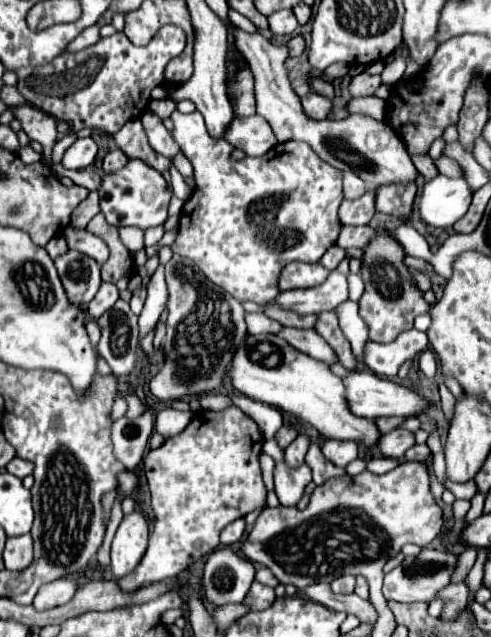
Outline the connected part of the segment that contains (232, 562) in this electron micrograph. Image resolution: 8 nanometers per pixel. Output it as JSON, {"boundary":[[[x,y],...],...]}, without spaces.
{"boundary":[[[219,547],[205,561],[203,589],[213,605],[241,603],[255,579],[255,567],[229,547]]]}

